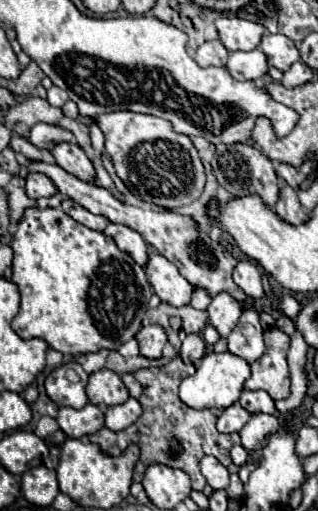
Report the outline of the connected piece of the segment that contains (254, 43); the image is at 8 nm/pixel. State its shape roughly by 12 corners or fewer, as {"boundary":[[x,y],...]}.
{"boundary":[[219,17],[219,39],[229,51],[253,51],[263,25]]}

